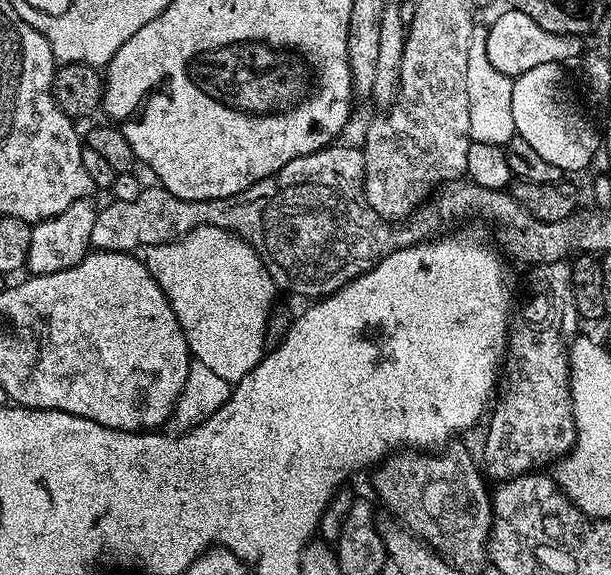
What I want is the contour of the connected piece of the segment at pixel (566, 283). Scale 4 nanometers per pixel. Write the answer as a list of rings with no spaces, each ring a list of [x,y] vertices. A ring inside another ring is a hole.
[[[567,260],[554,261],[545,265],[533,265],[527,270],[528,273],[528,302],[524,306],[519,306],[514,320],[511,322],[508,330],[508,351],[504,358],[502,366],[502,393],[504,389],[504,398],[500,401],[500,406],[496,410],[493,408],[492,422],[488,425],[488,434],[484,437],[484,461],[482,457],[482,469],[485,474],[493,477],[493,482],[503,483],[509,481],[512,477],[521,477],[524,473],[543,470],[553,463],[566,457],[568,452],[576,446],[576,424],[574,423],[574,403],[572,402],[572,368],[570,367],[570,355],[568,348],[573,341],[577,340],[576,333],[582,326],[582,318],[578,315],[578,307],[574,303],[574,287],[572,286],[572,266]]]

